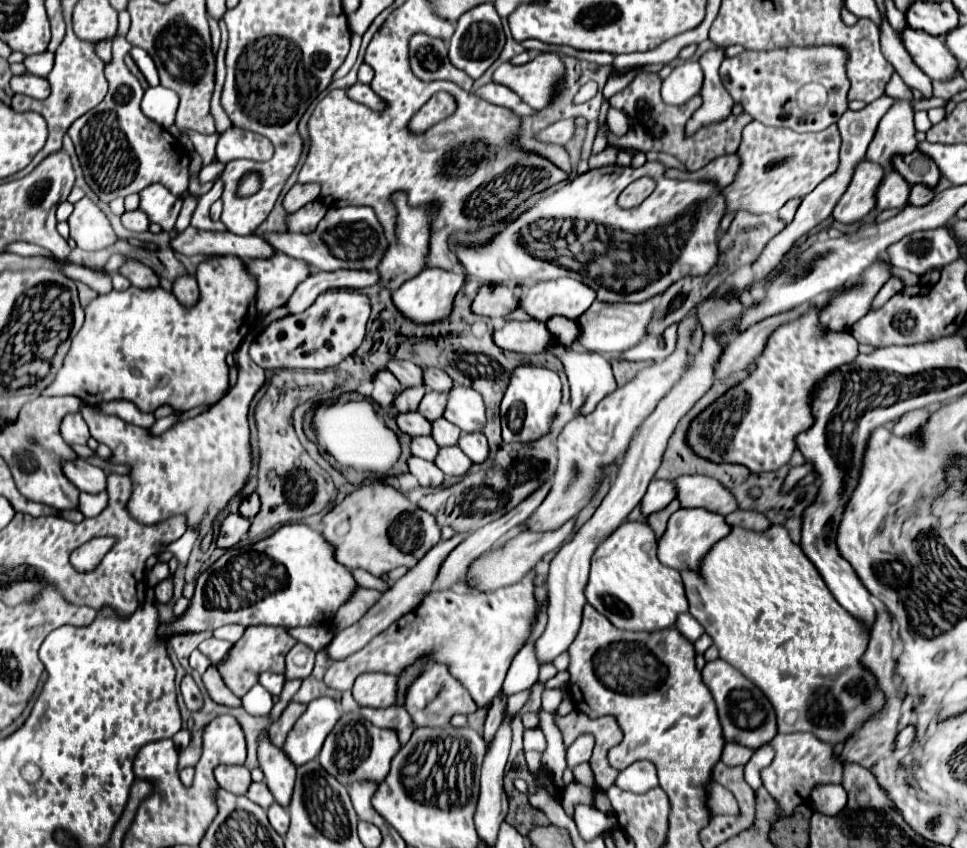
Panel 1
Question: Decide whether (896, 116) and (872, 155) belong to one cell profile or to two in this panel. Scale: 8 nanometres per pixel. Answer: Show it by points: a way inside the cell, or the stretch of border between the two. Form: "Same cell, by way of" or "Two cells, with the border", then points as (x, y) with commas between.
Same cell, by way of (884, 136)

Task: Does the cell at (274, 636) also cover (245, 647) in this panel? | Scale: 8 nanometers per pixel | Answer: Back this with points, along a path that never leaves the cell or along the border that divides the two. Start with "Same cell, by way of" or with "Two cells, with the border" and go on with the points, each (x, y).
Same cell, by way of (259, 639)

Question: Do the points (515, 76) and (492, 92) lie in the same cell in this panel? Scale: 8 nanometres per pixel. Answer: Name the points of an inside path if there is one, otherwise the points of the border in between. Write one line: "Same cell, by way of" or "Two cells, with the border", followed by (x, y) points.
Two cells, with the border (493, 80), (495, 83), (509, 87), (509, 89), (512, 89), (521, 97), (522, 102), (538, 110)

